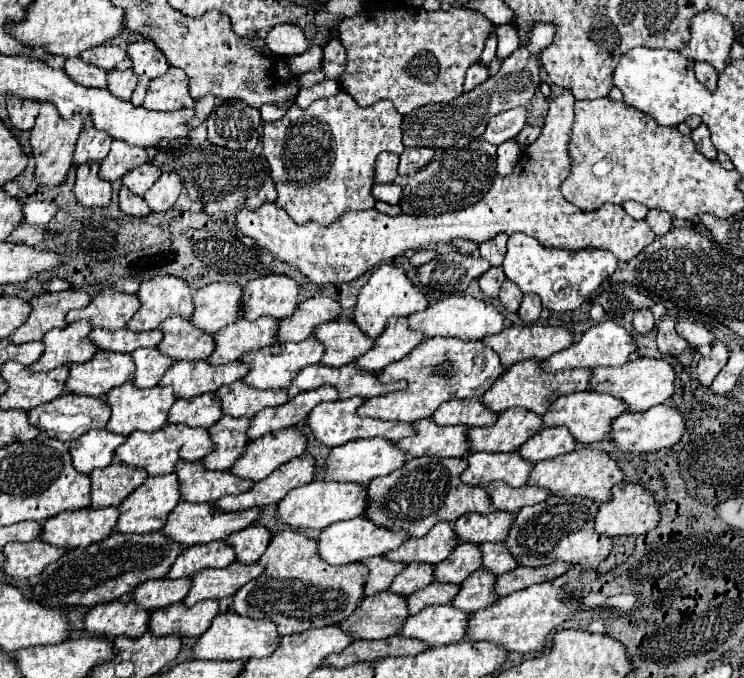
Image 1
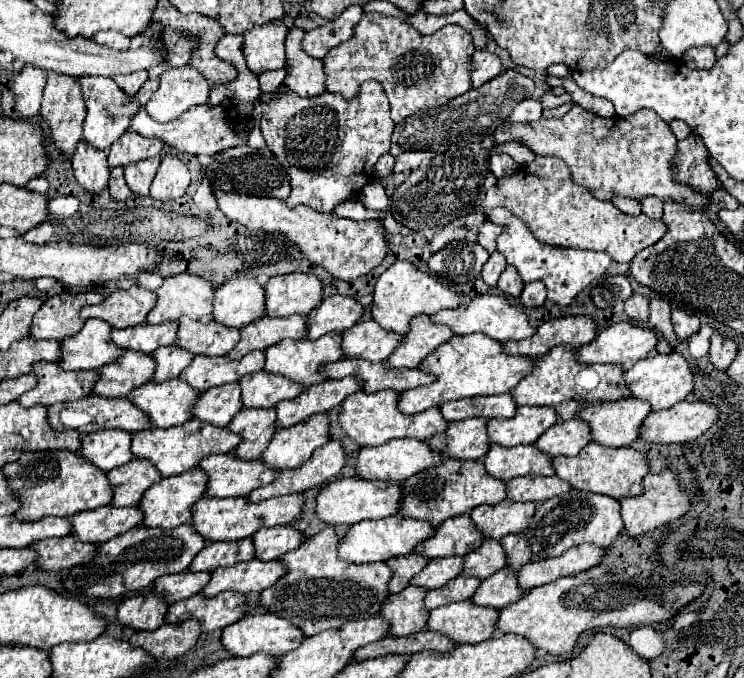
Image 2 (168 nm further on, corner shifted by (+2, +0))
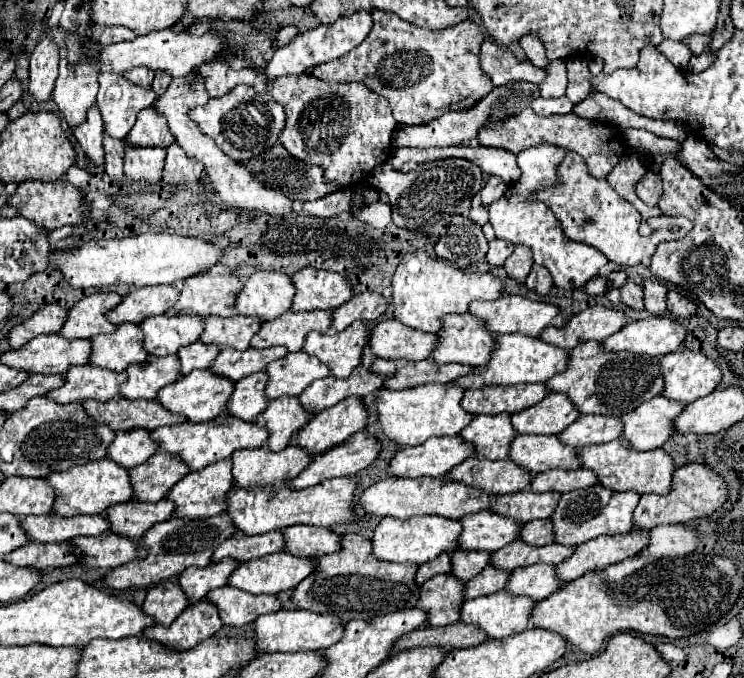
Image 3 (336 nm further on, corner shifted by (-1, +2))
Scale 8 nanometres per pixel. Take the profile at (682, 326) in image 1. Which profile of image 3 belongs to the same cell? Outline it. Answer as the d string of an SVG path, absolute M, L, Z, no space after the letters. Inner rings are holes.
M668 289L666 307L668 307L668 311L670 311L676 319L688 319L690 315L696 313L694 301L690 301L688 297L684 297L684 295L678 293L676 289Z

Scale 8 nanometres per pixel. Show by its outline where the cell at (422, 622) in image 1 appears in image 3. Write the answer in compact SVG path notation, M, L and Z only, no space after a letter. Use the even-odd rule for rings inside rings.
M498 591L490 597L464 601L460 621L480 627L490 639L504 639L528 629L534 605L536 601L530 597L516 597L506 591Z

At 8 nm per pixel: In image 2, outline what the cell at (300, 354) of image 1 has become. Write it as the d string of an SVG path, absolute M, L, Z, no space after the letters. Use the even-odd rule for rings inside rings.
M327 333L319 339L299 339L299 341L281 341L265 349L265 371L273 375L287 377L293 383L299 383L303 387L311 387L315 383L323 381L323 365L341 359L341 335L339 333Z

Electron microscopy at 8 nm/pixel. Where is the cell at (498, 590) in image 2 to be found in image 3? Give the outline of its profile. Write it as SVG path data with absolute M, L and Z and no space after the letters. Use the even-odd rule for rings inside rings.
M530 565L530 567L518 567L510 573L506 591L512 595L528 595L536 601L546 599L548 595L556 593L564 583L556 575L554 565Z

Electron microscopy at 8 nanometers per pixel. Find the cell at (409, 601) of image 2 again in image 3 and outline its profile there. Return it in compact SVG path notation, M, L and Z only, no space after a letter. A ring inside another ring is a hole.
M438 575L422 585L418 607L430 613L426 625L444 627L454 625L460 619L460 607L464 603L464 583L454 575Z

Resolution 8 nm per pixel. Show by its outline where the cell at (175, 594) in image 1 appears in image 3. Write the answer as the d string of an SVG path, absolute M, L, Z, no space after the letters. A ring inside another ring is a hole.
M228 557L228 559L222 559L218 563L208 565L204 569L190 567L178 577L178 583L180 583L182 591L186 593L186 597L190 599L190 603L196 603L202 597L206 597L212 589L224 587L228 583L228 577L232 575L232 571L238 565L240 565L238 559Z

